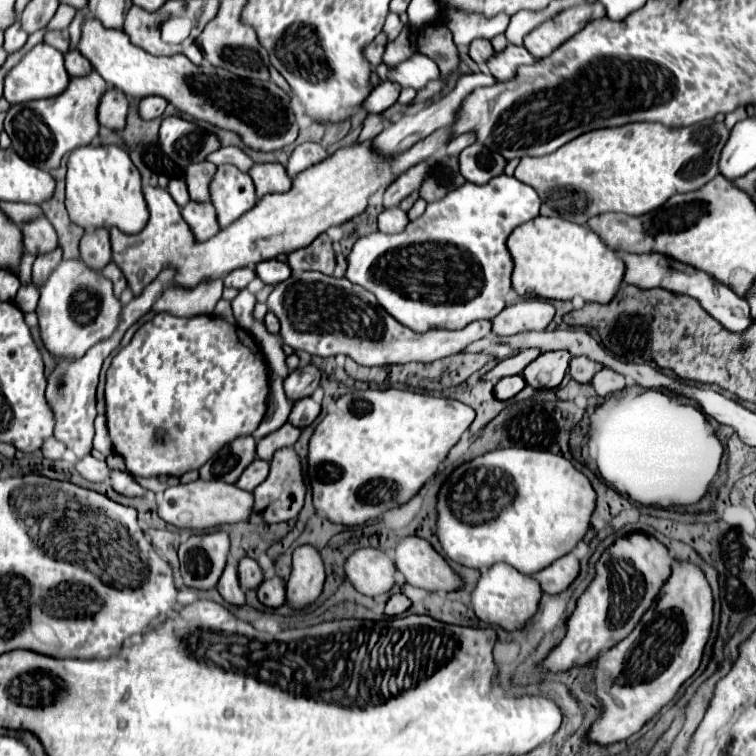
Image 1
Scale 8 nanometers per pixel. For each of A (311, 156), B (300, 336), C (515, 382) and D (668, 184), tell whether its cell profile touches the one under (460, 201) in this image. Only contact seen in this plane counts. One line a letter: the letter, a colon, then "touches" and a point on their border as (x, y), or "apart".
A: apart
B: touches (399, 321)
C: apart
D: touches (533, 190)

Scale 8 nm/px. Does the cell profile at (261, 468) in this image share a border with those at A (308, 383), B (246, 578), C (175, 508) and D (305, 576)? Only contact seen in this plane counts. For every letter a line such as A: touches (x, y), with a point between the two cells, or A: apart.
A: apart
B: apart
C: touches (242, 488)
D: apart

